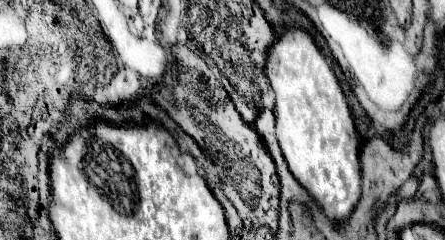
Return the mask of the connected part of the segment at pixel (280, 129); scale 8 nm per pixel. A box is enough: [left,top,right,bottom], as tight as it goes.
[265,29,359,219]

